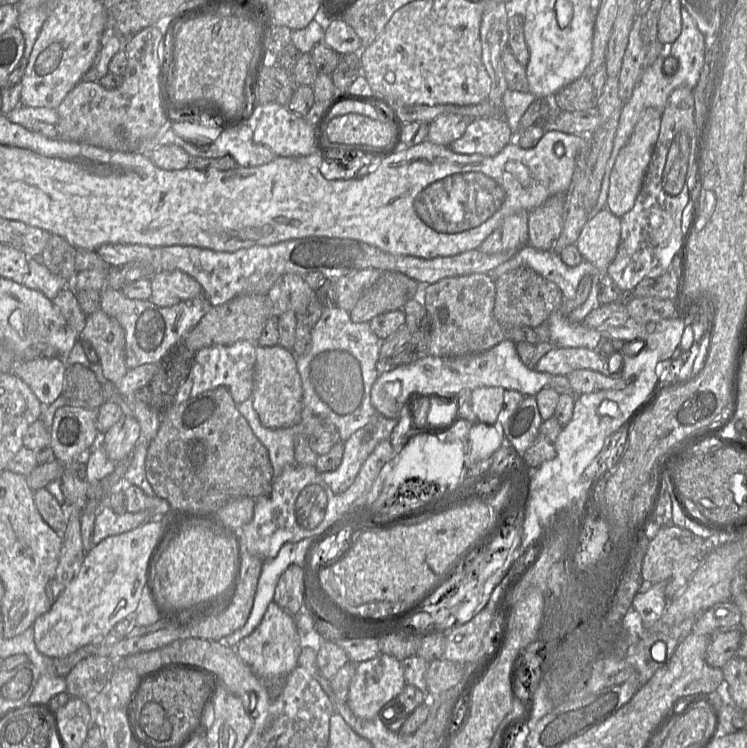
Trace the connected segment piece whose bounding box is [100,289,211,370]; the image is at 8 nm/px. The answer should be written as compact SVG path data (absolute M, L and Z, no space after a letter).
M103 289L100 299L101 310L116 319L125 332L128 370L141 365L157 364L173 346L187 337L211 308L204 294L171 307L158 306L149 300L130 299L113 289Z

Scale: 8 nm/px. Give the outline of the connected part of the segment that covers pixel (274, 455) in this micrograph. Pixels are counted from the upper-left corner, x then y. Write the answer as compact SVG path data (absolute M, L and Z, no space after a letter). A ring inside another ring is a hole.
M252 399L237 404L237 409L247 420L255 436L265 446L274 470L274 479L285 467L297 464L295 459L295 426L289 428L265 427L253 408Z

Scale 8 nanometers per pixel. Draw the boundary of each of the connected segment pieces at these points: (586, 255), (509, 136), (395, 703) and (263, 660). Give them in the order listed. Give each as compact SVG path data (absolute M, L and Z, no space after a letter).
M604 207L587 220L575 246L583 259L591 262L601 273L607 273L617 254L620 236L620 217Z
M502 117L471 120L463 136L449 148L459 154L478 154L492 157L515 140L515 134Z
M406 684L396 697L379 710L377 716L383 724L388 726L398 719L405 719L416 707L428 702L429 698L428 694L410 684Z
M271 602L258 627L236 646L237 655L264 682L270 698L279 696L286 676L298 665L300 655L299 633L293 615Z

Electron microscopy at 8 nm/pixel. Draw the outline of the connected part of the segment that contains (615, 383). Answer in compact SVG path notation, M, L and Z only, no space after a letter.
M578 369L566 376L575 395L600 390L623 389L626 386L620 370L608 376L590 369Z

